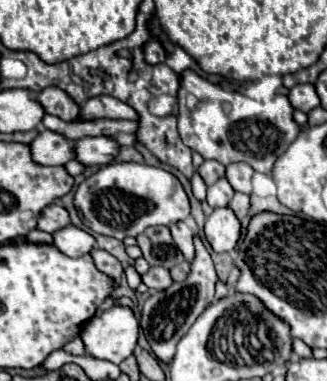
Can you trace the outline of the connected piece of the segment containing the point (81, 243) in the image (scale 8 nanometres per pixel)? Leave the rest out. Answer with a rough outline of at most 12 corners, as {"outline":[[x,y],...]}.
{"outline":[[66,226],[52,244],[66,256],[84,256],[96,244],[88,232]]}

